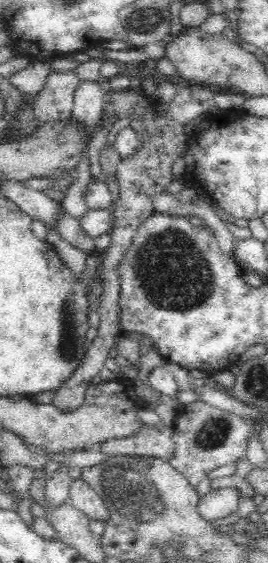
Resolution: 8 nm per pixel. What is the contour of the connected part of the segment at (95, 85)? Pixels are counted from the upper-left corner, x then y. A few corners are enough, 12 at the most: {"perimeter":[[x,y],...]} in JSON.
{"perimeter":[[79,80],[73,94],[75,123],[93,129],[102,122],[100,80]]}

